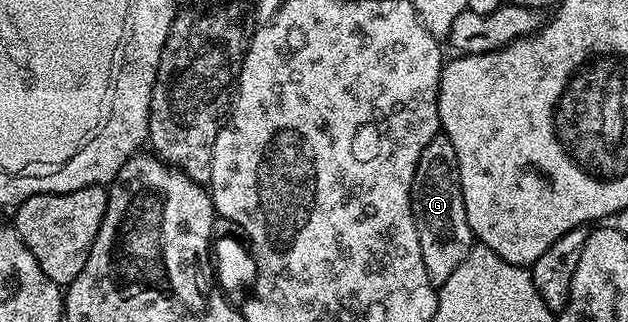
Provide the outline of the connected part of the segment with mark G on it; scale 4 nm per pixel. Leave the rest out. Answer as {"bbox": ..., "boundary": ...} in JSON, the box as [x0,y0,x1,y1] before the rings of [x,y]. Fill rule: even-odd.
{"bbox":[411,133,475,289],"boundary":[[[443,133],[427,141],[427,149],[419,153],[419,161],[415,165],[415,177],[411,181],[411,209],[415,229],[419,233],[419,249],[423,253],[423,265],[427,269],[427,277],[433,286],[439,289],[445,284],[447,277],[451,277],[451,273],[459,269],[459,265],[475,245],[473,230],[469,228],[463,205],[455,149]]]}

